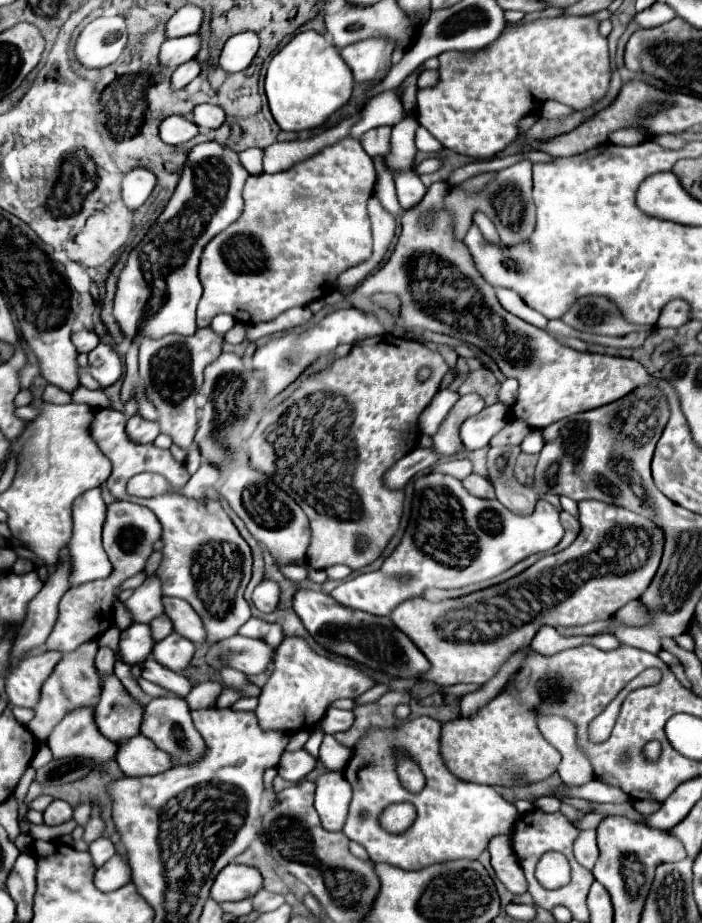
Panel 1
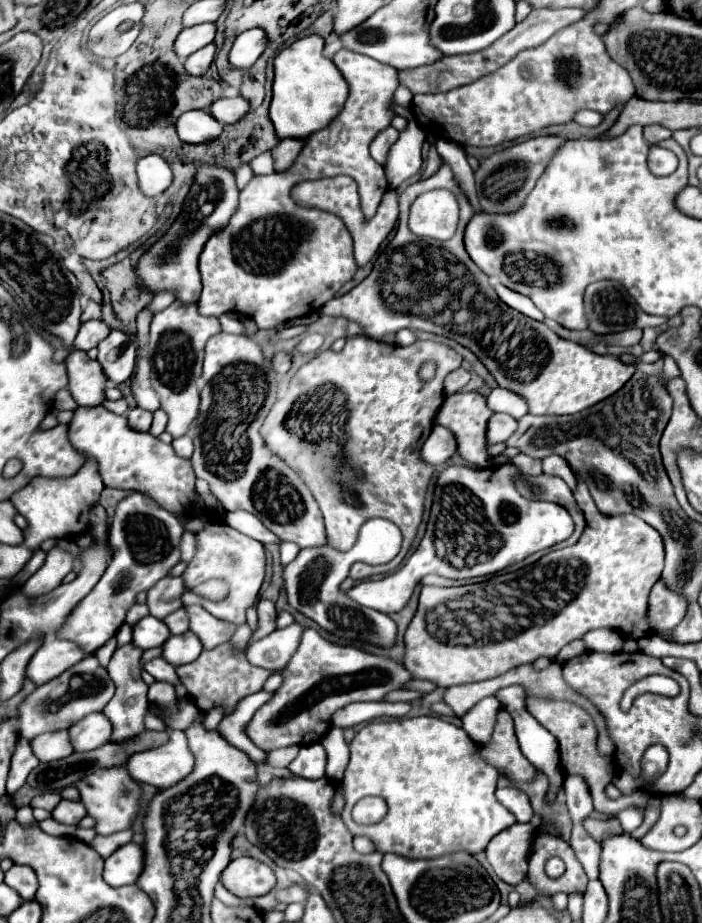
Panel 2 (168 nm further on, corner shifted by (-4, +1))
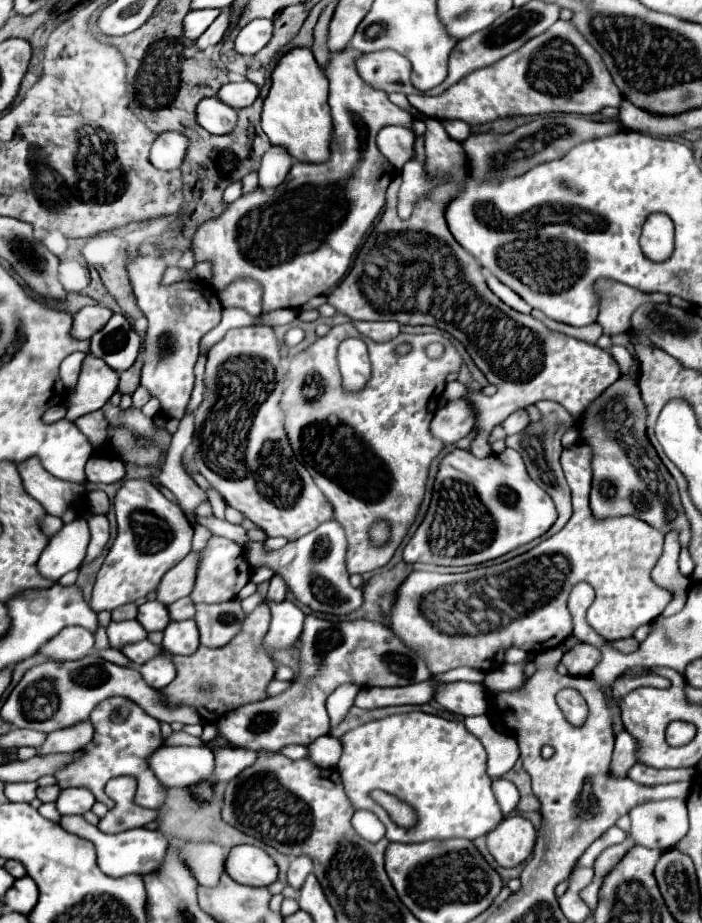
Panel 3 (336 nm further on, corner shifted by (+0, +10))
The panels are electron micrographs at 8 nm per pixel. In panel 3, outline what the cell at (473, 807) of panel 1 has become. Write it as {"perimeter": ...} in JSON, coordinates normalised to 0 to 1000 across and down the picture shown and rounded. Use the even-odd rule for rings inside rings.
{"perimeter":[[[578,771],[561,774],[541,780],[521,782],[501,793],[493,793],[487,800],[487,819],[481,826],[481,836],[493,856],[496,867],[504,878],[527,878],[533,880],[544,893],[550,895],[550,908],[556,912],[607,912],[607,910],[638,910],[638,908],[664,908],[678,910],[681,906],[695,904],[715,891],[715,878],[707,869],[698,841],[692,839],[692,815],[678,797],[672,797],[655,780],[635,780],[630,776],[607,774],[607,771]],[[533,854],[541,854],[558,862],[567,862],[578,871],[584,871],[593,880],[593,895],[573,897],[567,895],[544,873],[533,873],[524,862]]]}

